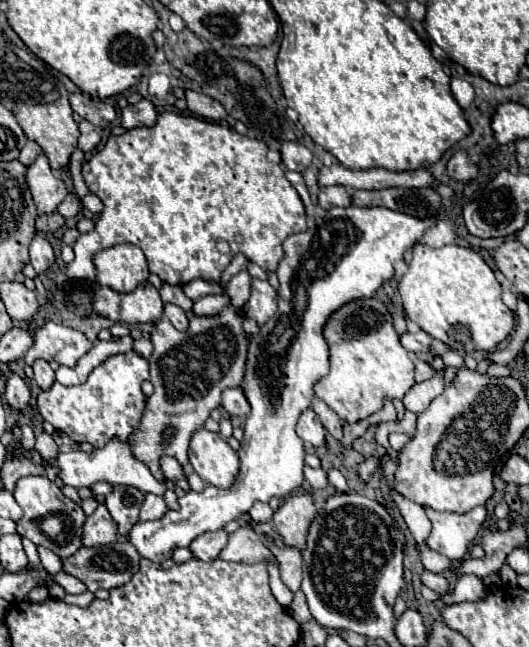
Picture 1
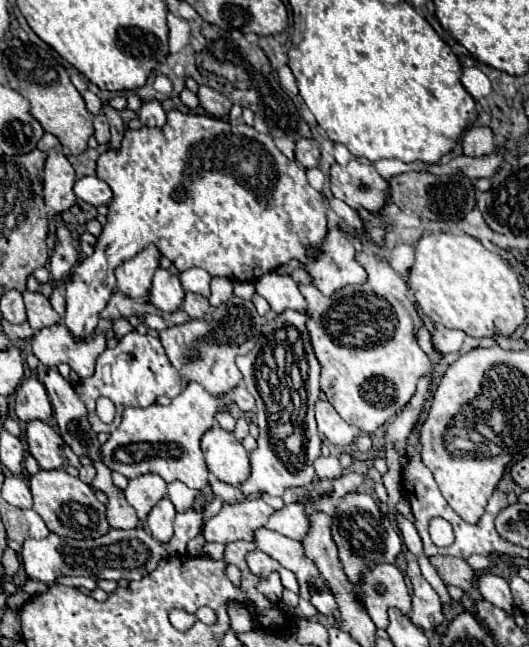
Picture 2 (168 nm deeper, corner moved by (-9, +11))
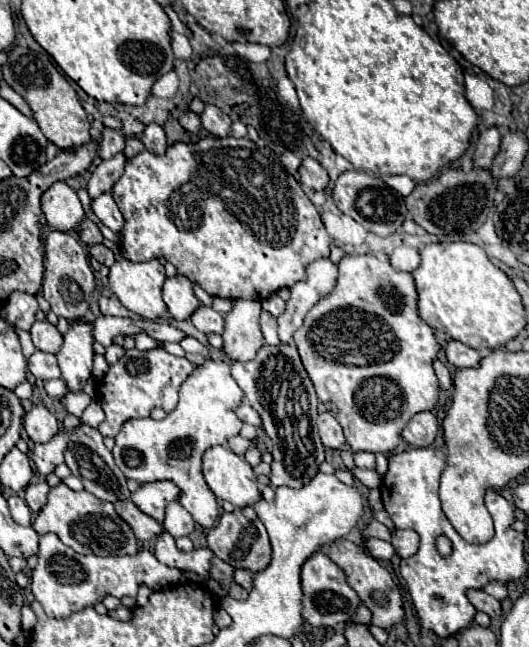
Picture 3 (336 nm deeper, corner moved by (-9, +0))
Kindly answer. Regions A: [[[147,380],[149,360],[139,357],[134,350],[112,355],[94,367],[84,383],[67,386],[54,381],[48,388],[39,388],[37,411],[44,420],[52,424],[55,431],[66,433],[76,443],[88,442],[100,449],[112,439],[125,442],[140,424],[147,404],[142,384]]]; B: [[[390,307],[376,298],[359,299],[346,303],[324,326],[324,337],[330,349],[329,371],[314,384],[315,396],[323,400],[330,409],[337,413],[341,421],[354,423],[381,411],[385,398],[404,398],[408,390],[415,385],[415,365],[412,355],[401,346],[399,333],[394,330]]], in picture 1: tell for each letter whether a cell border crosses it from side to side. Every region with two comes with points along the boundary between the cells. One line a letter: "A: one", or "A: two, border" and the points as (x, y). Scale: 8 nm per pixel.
A: one
B: one

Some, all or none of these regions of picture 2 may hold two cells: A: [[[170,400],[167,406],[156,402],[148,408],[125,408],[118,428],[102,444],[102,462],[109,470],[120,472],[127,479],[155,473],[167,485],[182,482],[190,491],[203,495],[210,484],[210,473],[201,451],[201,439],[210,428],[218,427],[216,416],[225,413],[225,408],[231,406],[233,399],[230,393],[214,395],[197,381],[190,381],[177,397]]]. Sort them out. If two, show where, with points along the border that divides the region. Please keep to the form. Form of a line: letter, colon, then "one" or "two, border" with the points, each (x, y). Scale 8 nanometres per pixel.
A: one

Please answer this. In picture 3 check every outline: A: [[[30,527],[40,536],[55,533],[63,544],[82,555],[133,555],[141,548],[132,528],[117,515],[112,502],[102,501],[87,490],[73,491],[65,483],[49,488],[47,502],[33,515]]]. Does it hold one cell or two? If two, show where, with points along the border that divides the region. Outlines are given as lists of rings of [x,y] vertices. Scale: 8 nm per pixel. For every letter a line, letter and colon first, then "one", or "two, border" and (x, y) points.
A: one

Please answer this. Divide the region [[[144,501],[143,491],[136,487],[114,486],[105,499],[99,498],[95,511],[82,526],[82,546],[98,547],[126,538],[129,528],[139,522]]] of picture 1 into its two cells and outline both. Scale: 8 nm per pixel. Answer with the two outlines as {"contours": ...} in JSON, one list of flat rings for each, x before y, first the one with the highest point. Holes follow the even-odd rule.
{"contours":[[[114,486,104,500,112,521,116,524,117,536,126,538,129,528,139,522,144,501,143,491,137,490,136,487]],[[99,498,98,507,85,519,81,538,83,547,108,545,119,539,116,524,112,521,103,498]]]}

